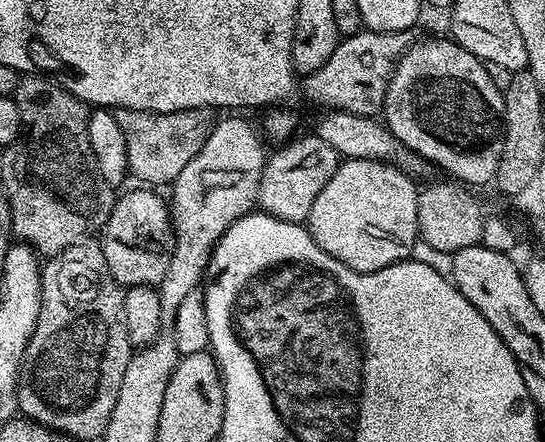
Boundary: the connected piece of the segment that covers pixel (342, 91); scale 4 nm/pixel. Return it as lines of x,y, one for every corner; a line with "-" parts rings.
362,31
338,40
335,51
323,67
308,74
303,81
305,93
322,110
342,109
351,115
376,118
385,108
389,80
397,60
414,44
412,32
371,33

